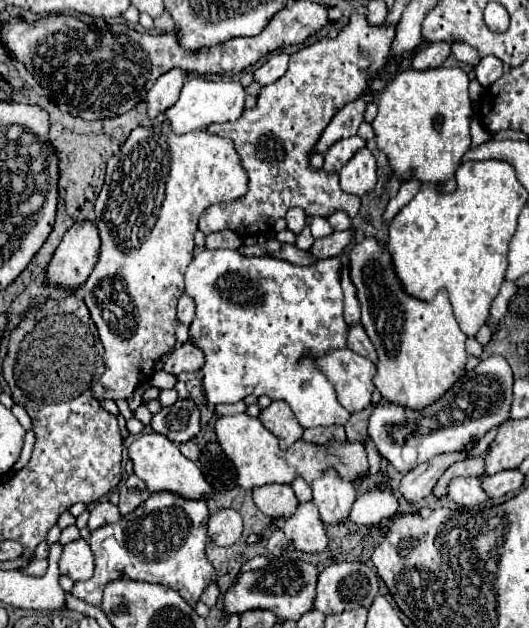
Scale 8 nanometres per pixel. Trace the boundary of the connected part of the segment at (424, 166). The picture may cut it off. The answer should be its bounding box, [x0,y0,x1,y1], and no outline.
[373,68,471,190]

